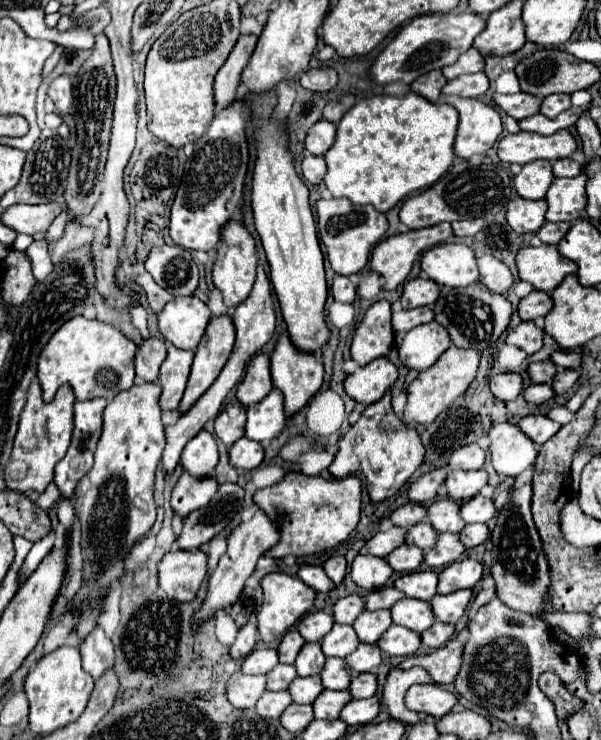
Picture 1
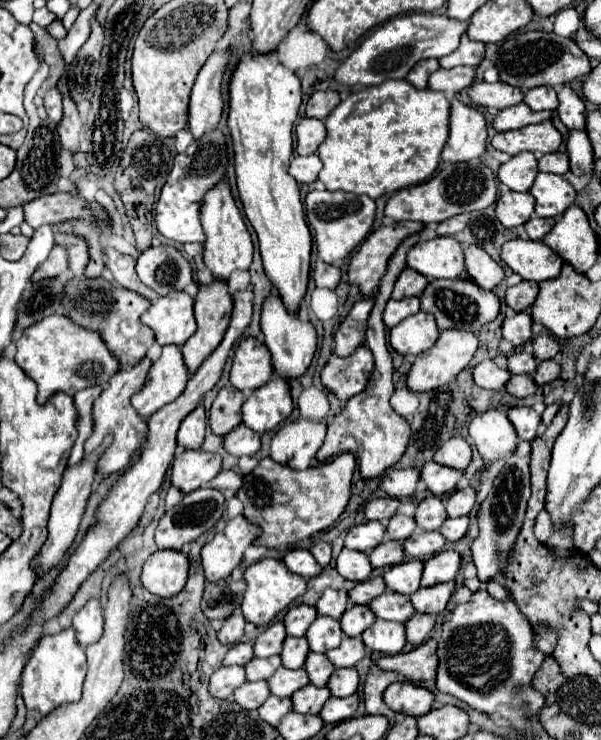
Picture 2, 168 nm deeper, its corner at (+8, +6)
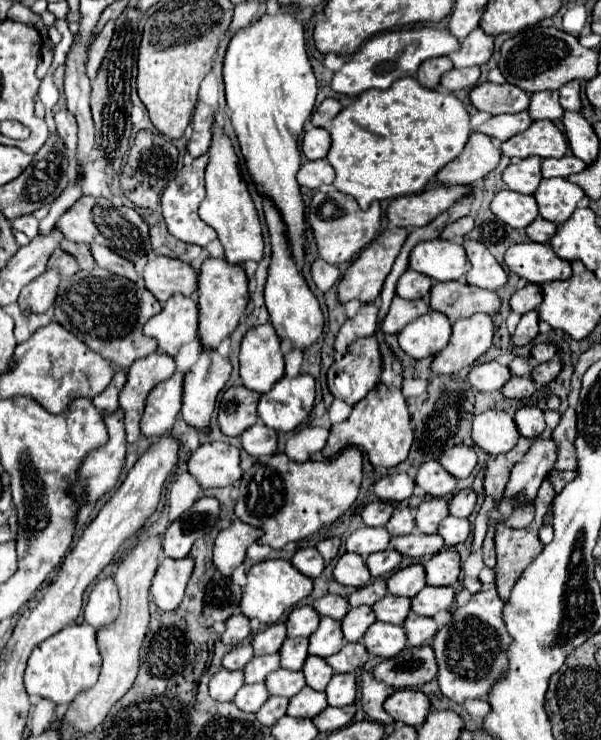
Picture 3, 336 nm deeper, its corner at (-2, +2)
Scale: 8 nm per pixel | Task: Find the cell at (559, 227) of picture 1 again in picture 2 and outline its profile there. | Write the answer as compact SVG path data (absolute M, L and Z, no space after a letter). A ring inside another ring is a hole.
M533 216L529 222L525 222L525 232L529 234L531 240L541 240L551 228L553 228L555 220L553 218L539 218Z

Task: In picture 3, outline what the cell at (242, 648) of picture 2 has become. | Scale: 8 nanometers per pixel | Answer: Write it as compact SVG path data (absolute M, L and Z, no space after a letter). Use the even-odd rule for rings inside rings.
M239 644L223 658L223 668L227 668L227 670L243 670L251 658L253 658L251 644Z

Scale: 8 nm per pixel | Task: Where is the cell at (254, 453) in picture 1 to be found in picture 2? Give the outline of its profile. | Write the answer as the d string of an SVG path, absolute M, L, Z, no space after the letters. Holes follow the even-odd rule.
M239 424L225 436L225 450L233 456L245 456L245 454L255 454L261 448L259 434L249 430L245 424Z

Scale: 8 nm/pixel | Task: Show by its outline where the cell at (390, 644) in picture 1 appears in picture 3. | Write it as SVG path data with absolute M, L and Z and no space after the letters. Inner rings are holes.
M375 622L365 632L363 642L371 654L379 658L391 658L391 656L397 656L405 648L407 634L403 632L403 626Z

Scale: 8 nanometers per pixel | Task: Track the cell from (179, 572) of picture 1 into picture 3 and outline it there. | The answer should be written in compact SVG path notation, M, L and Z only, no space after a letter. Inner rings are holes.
M189 556L181 560L165 558L161 562L151 586L153 602L157 604L157 608L175 610L181 604L191 572L193 572L193 560Z

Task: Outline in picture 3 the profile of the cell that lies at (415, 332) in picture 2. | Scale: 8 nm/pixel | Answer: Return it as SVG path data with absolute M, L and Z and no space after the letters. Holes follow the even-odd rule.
M427 312L417 320L409 322L399 332L399 346L411 358L435 356L451 338L451 322L441 312Z

